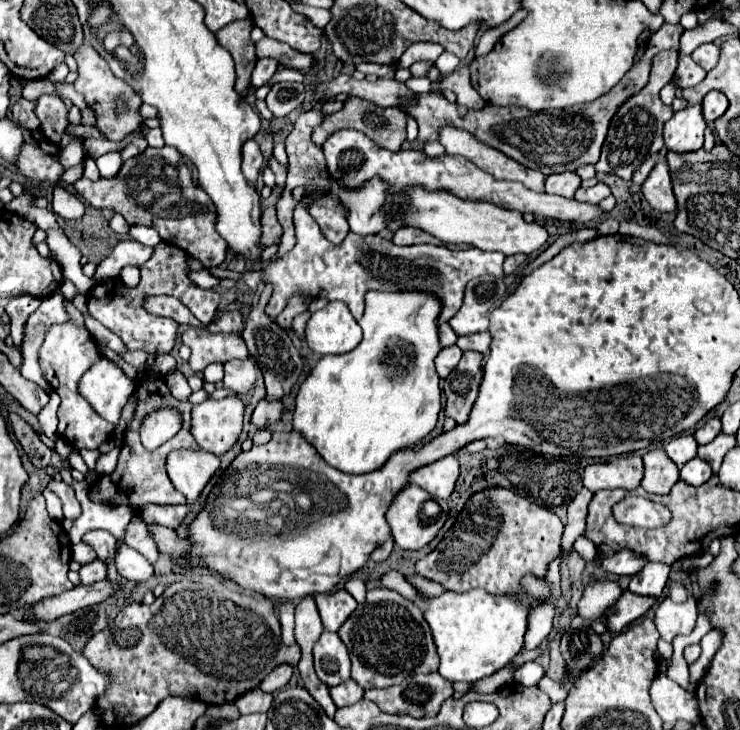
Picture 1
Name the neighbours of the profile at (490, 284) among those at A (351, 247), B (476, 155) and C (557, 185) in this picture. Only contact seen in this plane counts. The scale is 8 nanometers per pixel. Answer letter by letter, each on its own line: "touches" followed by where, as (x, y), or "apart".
A: touches (465, 287)
B: apart
C: apart

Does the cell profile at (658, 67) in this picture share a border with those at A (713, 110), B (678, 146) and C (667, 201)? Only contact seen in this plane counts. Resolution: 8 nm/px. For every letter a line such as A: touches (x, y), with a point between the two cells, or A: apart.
A: apart
B: touches (662, 129)
C: touches (649, 173)

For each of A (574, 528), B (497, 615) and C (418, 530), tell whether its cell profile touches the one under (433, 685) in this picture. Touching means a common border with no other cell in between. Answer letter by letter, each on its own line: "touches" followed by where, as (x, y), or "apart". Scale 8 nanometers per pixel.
A: apart
B: touches (443, 677)
C: apart

